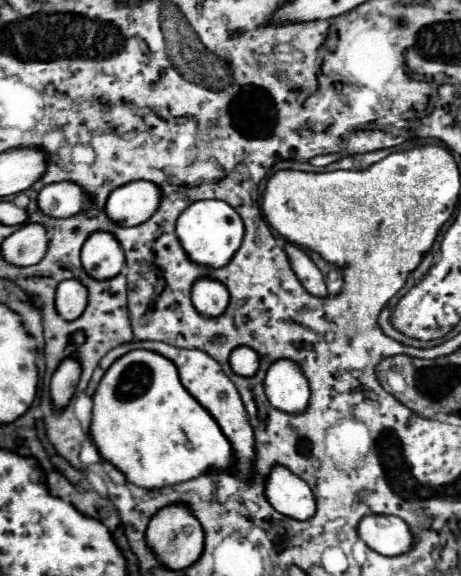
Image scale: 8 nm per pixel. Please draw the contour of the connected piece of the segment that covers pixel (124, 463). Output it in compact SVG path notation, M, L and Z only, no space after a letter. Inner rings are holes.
M138 349L122 355L122 359L116 359L102 377L102 383L98 385L98 391L92 399L94 425L90 421L90 439L106 463L114 465L124 473L126 481L142 489L158 491L190 481L208 471L232 473L236 467L232 445L220 431L216 419L182 387L174 363L154 351Z

